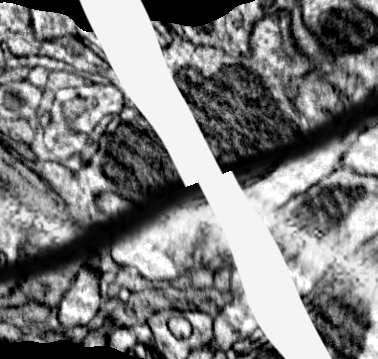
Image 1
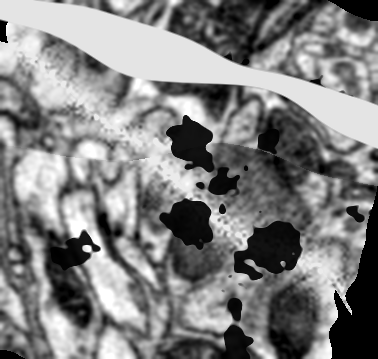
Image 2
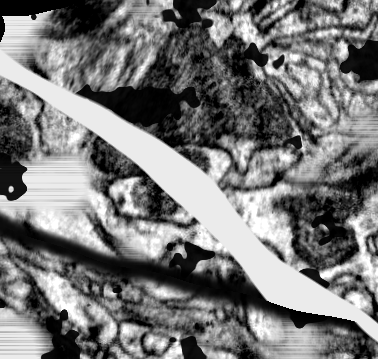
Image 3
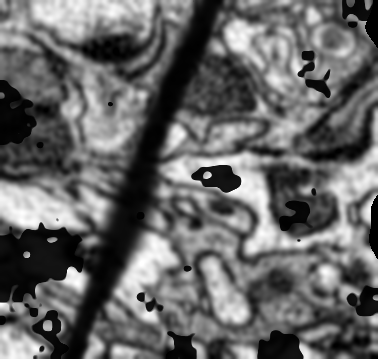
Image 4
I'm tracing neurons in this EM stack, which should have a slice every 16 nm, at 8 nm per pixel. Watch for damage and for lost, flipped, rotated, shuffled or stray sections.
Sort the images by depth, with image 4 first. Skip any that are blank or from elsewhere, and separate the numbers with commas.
4, 3, 1, 2

